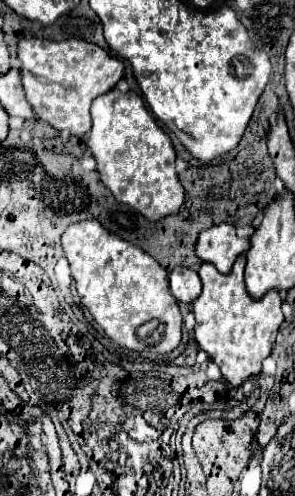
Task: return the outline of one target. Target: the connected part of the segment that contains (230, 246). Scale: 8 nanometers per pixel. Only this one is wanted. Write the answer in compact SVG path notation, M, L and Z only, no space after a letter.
M219 223L201 231L195 243L197 257L217 265L221 273L229 273L235 259L241 253L247 253L247 249L249 249L249 239L237 237L235 227L229 223Z

